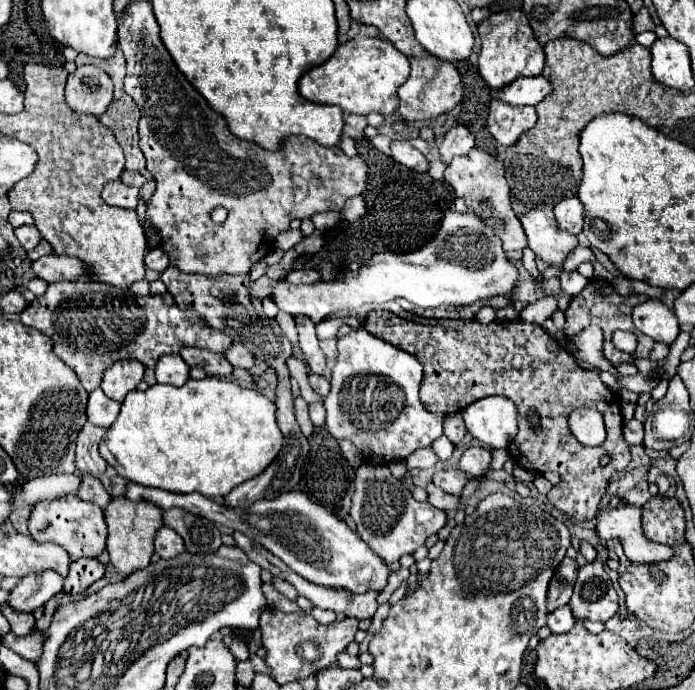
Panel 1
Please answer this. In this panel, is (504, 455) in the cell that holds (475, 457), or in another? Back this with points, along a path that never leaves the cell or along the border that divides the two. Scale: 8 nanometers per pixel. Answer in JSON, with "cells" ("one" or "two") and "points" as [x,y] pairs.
{"cells":"two","points":[[487,472],[487,469],[489,468],[489,465],[492,461],[493,454],[491,453],[491,451]]}

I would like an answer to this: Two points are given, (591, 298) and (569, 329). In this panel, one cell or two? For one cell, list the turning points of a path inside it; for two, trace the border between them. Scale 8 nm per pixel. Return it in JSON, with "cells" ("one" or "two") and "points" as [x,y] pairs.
{"cells":"one","points":[[582,314]]}

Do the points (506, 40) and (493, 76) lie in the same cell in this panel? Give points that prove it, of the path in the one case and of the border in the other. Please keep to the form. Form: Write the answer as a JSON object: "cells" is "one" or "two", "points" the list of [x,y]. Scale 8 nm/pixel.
{"cells":"one","points":[[505,62],[491,70]]}

